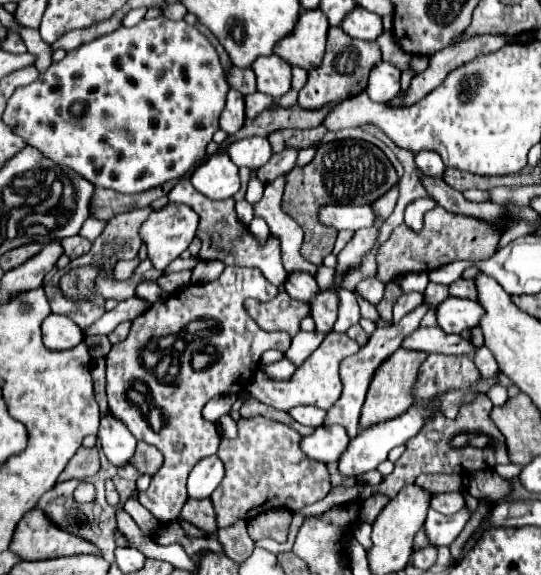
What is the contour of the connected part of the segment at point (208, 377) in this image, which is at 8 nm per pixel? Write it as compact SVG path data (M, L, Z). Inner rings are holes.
M226 266L218 280L202 284L202 286L188 286L186 290L170 294L166 300L152 304L144 314L132 320L130 332L126 340L112 346L106 356L106 392L108 392L108 406L114 418L126 424L126 428L134 434L136 440L148 442L156 446L164 454L162 468L152 476L152 482L146 492L140 494L140 504L146 506L162 524L172 522L178 516L178 508L184 506L188 492L186 492L186 478L190 470L206 456L216 454L220 444L218 426L206 422L202 418L204 404L220 394L238 394L242 392L248 382L252 380L260 356L268 348L276 348L286 352L290 346L290 336L286 332L266 332L262 330L244 310L242 302L246 298L256 300L272 300L278 294L278 288L266 282L264 274L258 268L240 268L240 266ZM194 320L214 320L216 322L216 338L198 338L194 344L186 342L184 350L178 352L178 374L176 378L158 380L150 370L142 364L142 348L152 340L166 334L180 334L186 326ZM196 352L208 352L210 362L202 370L194 370L192 356ZM134 382L142 382L148 386L150 400L156 408L160 408L164 426L160 432L154 432L152 426L144 420L138 406L128 400L128 390Z

